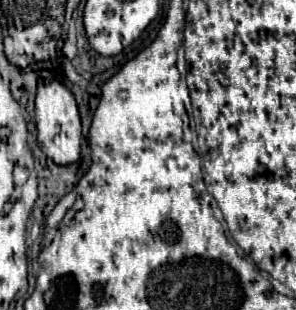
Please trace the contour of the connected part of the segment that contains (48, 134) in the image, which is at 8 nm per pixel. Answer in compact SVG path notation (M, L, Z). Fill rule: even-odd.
M52 81L48 85L40 85L36 93L36 127L38 127L38 143L42 153L52 159L56 165L70 165L80 159L80 113L76 109L76 99L72 91L62 81Z

